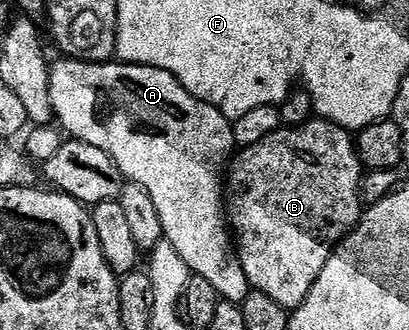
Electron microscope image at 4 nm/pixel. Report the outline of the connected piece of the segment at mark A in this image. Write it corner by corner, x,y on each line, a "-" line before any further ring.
61,57
58,60
58,63
54,62
49,69
49,97
53,106
53,118
56,126
69,139
78,139
87,145
95,145
95,149
103,149
103,153
107,153
107,157
111,157
113,164
121,170
122,176
130,183
138,183
147,193
147,197
151,197
151,205
155,205
155,213
159,217
164,242
173,247
175,253
189,266
190,272
207,281
224,302
241,305
251,292
251,288
247,277
240,271
234,256
231,254
231,235
227,230
226,220
223,218
223,172
235,151
232,122
226,119
223,113
219,113
219,109
201,102
190,91
183,89
183,85
172,73
158,67
144,67
138,63
120,61
85,63
81,59
68,57

